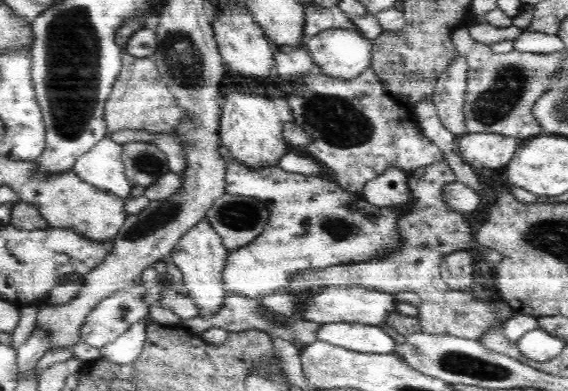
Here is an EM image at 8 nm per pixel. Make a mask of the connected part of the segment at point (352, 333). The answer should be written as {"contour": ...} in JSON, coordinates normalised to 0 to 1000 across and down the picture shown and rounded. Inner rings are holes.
{"contour":[[[636,826],[570,829],[560,844],[558,870],[630,900],[673,905],[690,903],[699,880],[683,841]]]}

